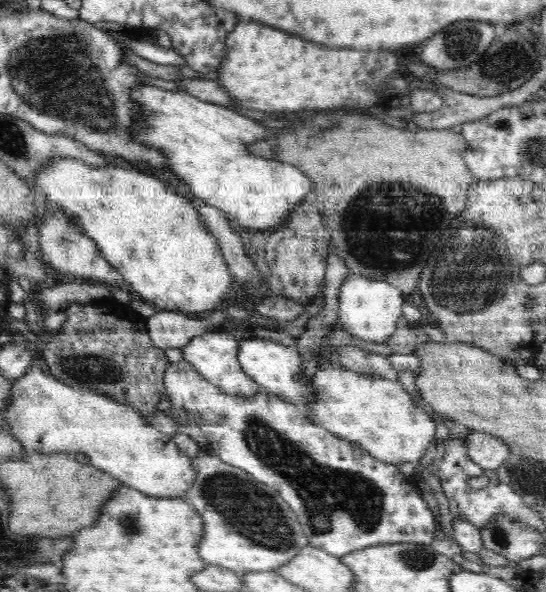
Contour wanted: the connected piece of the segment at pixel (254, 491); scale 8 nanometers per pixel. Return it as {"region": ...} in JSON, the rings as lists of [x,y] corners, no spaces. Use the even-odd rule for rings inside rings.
{"region":[[[199,454],[192,462],[199,473],[183,498],[203,519],[198,551],[199,557],[208,565],[239,574],[276,572],[310,544],[297,515],[275,488],[256,481],[249,472],[230,466],[214,455]]]}

